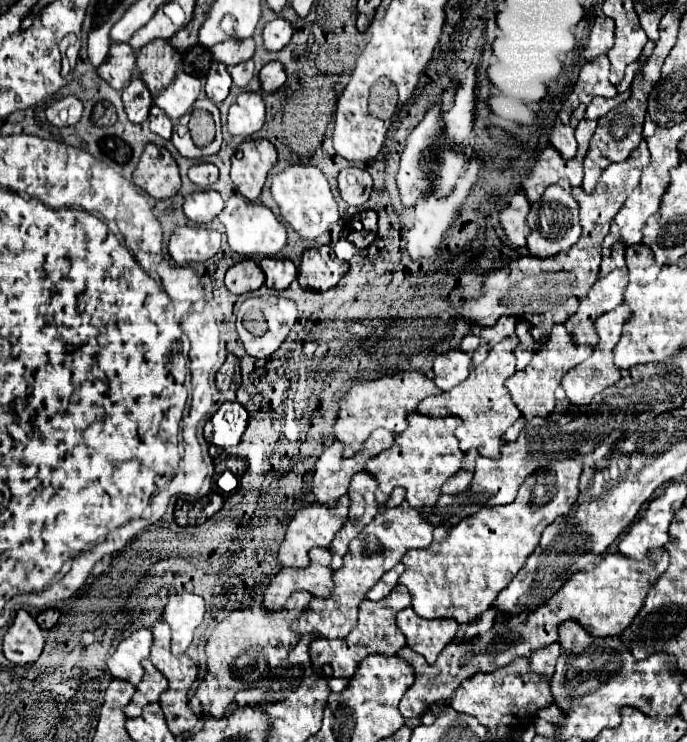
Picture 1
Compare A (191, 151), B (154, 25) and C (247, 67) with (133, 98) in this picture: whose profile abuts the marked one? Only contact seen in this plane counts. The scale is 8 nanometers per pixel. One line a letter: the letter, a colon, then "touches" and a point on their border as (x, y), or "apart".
A: apart
B: apart
C: apart

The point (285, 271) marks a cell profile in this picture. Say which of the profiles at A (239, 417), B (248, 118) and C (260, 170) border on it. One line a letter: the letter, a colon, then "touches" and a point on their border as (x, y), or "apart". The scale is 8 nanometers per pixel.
A: apart
B: apart
C: apart

